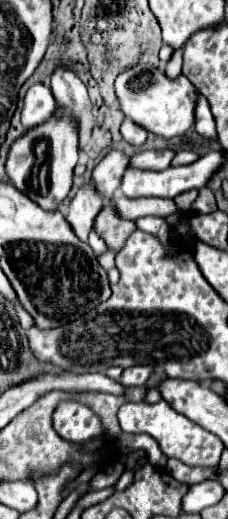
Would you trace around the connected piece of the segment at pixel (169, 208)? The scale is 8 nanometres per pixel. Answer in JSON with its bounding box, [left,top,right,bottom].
[113,191,177,220]

